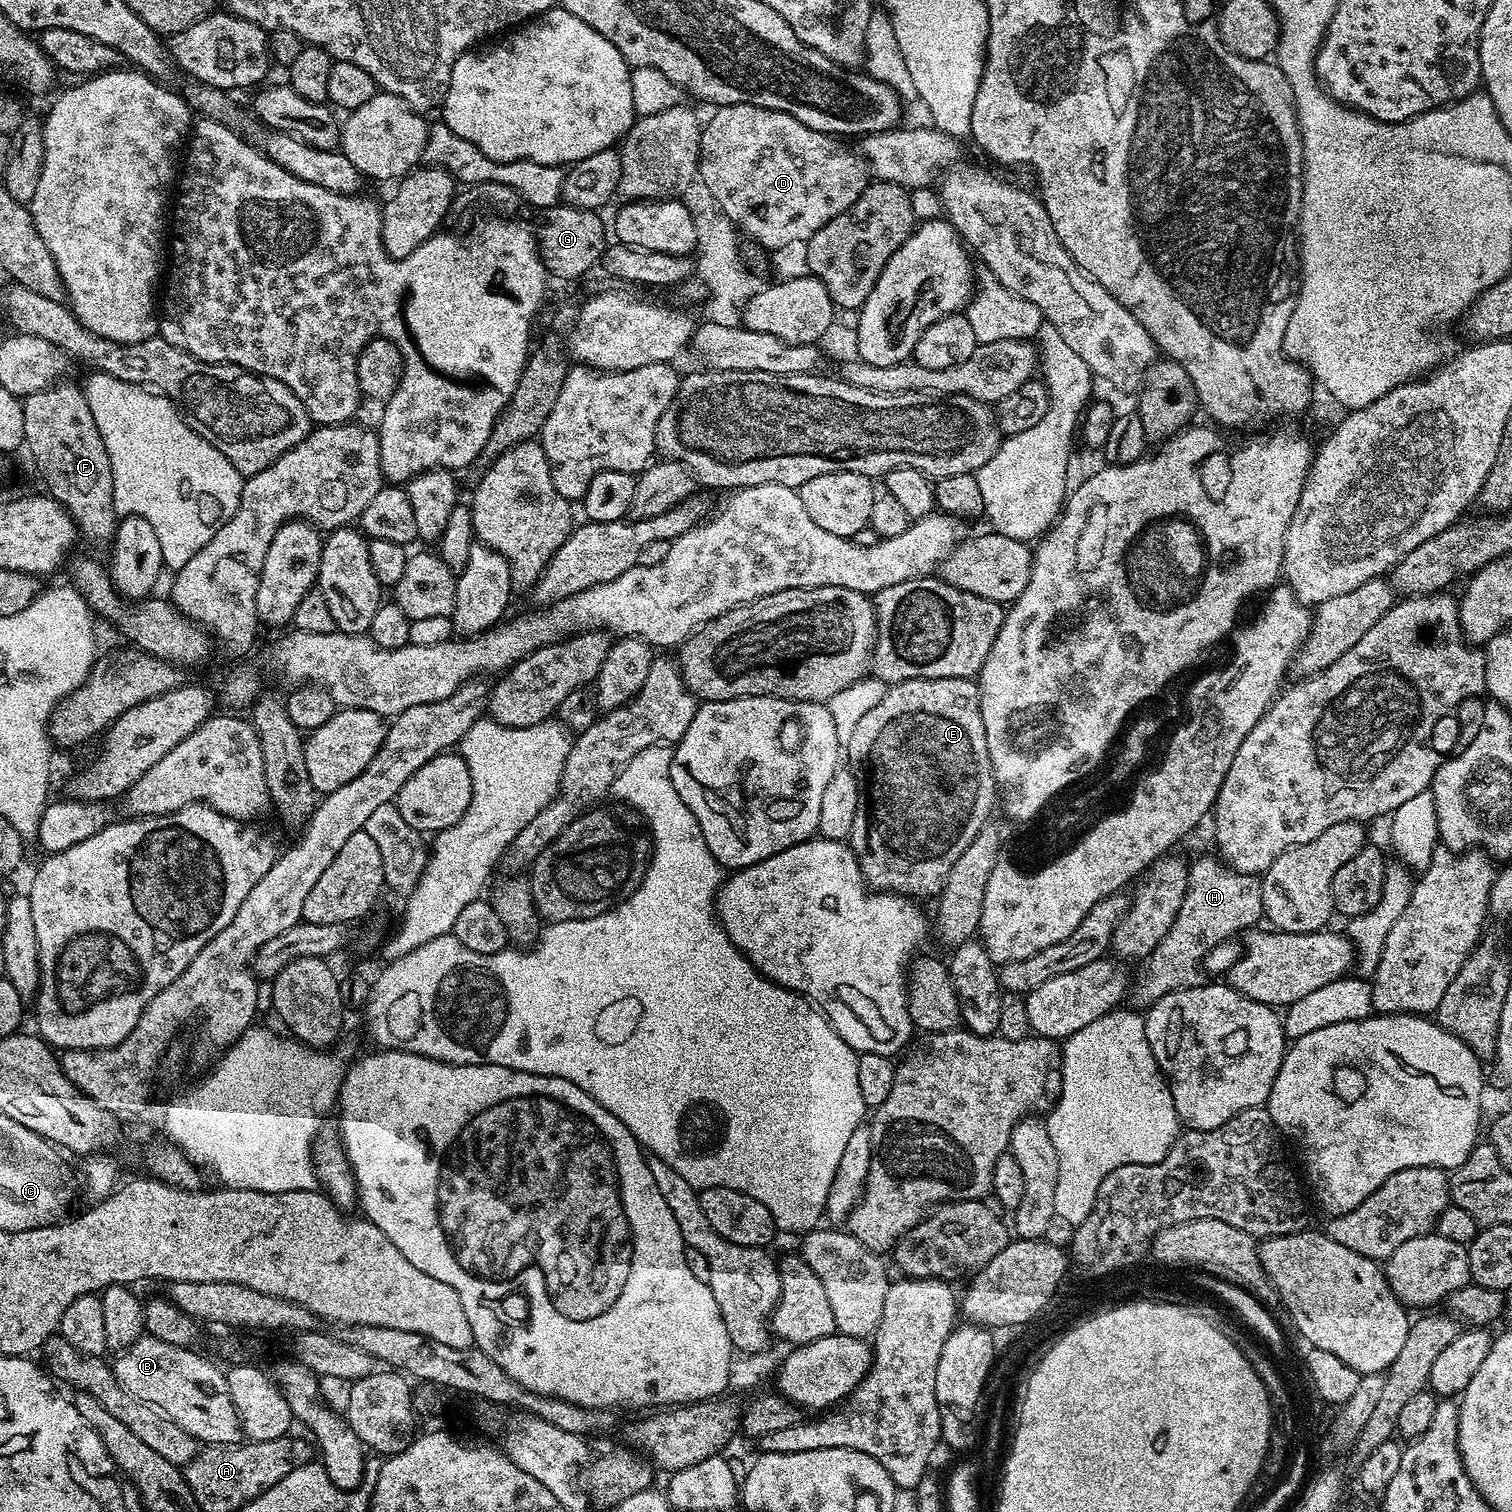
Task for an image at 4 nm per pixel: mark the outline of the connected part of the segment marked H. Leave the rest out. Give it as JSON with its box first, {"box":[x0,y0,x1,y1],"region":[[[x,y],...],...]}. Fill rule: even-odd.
{"box":[1130,856,1264,1010],"region":[[[1212,856],[1191,861],[1188,889],[1182,898],[1182,904],[1178,906],[1174,922],[1170,930],[1166,930],[1166,938],[1162,938],[1152,955],[1147,957],[1143,965],[1144,973],[1137,980],[1135,977],[1131,985],[1130,1004],[1132,1000],[1133,1009],[1147,1010],[1162,998],[1166,998],[1166,994],[1197,988],[1205,983],[1206,976],[1200,969],[1204,959],[1223,940],[1228,940],[1239,932],[1247,933],[1259,925],[1256,923],[1261,923],[1264,907],[1260,880],[1256,876],[1234,872],[1223,860]]]}

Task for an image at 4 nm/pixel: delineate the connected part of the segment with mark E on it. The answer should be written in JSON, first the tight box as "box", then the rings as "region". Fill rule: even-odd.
{"box":[846,678,998,898],"region":[[[918,678],[907,680],[901,684],[893,684],[888,693],[873,708],[868,708],[856,720],[852,733],[846,736],[846,764],[851,768],[854,778],[860,781],[858,794],[858,814],[854,814],[854,826],[850,837],[850,847],[860,864],[864,882],[869,889],[878,892],[892,892],[895,896],[921,898],[920,896],[939,897],[944,888],[946,878],[950,874],[950,866],[958,862],[962,850],[974,842],[978,830],[989,823],[992,807],[998,804],[998,789],[992,773],[990,750],[986,746],[986,726],[982,726],[982,710],[980,709],[980,689],[975,679],[969,678]]]}

